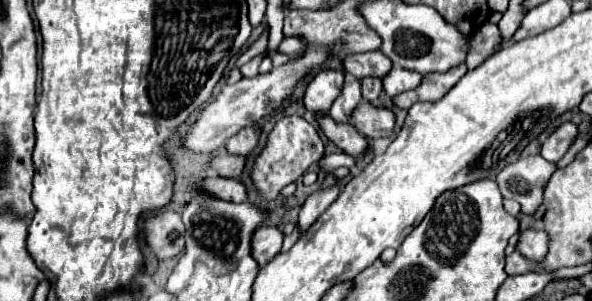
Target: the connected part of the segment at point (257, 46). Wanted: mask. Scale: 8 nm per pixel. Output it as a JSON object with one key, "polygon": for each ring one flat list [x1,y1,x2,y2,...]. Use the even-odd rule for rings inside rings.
{"polygon":[[266,27,266,29,264,29,264,33,262,33,262,35,260,35,260,37,258,37,258,39,256,39,256,41,254,41,254,43,252,43,252,45,250,45,242,55,240,55,240,57,238,57,238,61,236,61,236,65,234,65,234,67,238,69,238,67,246,65,250,59,254,59,256,55,264,53,266,49,268,49,268,27]]}

